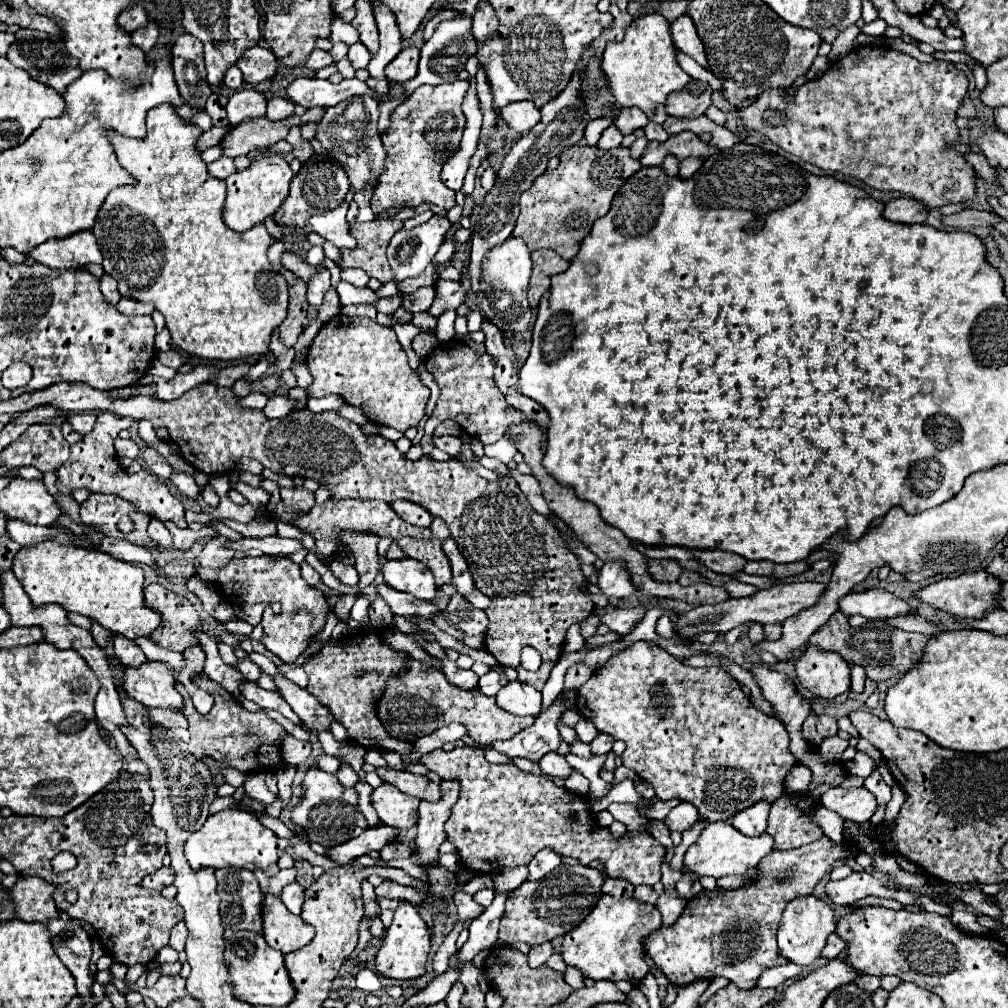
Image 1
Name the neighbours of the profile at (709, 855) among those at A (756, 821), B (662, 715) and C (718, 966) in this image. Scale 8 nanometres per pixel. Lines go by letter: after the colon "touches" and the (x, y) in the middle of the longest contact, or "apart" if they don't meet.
A: touches (743, 833)
B: touches (719, 821)
C: touches (763, 857)

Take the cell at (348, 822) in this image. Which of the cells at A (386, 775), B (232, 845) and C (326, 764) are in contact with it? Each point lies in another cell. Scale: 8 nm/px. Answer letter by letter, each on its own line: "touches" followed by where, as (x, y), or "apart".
A: apart
B: apart
C: touches (325, 771)

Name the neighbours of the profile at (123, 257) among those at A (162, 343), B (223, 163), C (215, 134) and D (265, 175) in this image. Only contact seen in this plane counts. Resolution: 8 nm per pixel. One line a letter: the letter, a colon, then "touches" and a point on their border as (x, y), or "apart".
A: touches (170, 335)
B: touches (213, 175)
C: touches (196, 142)
D: touches (224, 220)

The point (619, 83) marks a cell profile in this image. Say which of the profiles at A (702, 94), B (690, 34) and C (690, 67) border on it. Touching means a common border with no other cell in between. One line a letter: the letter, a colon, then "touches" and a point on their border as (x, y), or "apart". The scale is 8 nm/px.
A: touches (678, 117)
B: touches (671, 36)
C: touches (680, 66)

